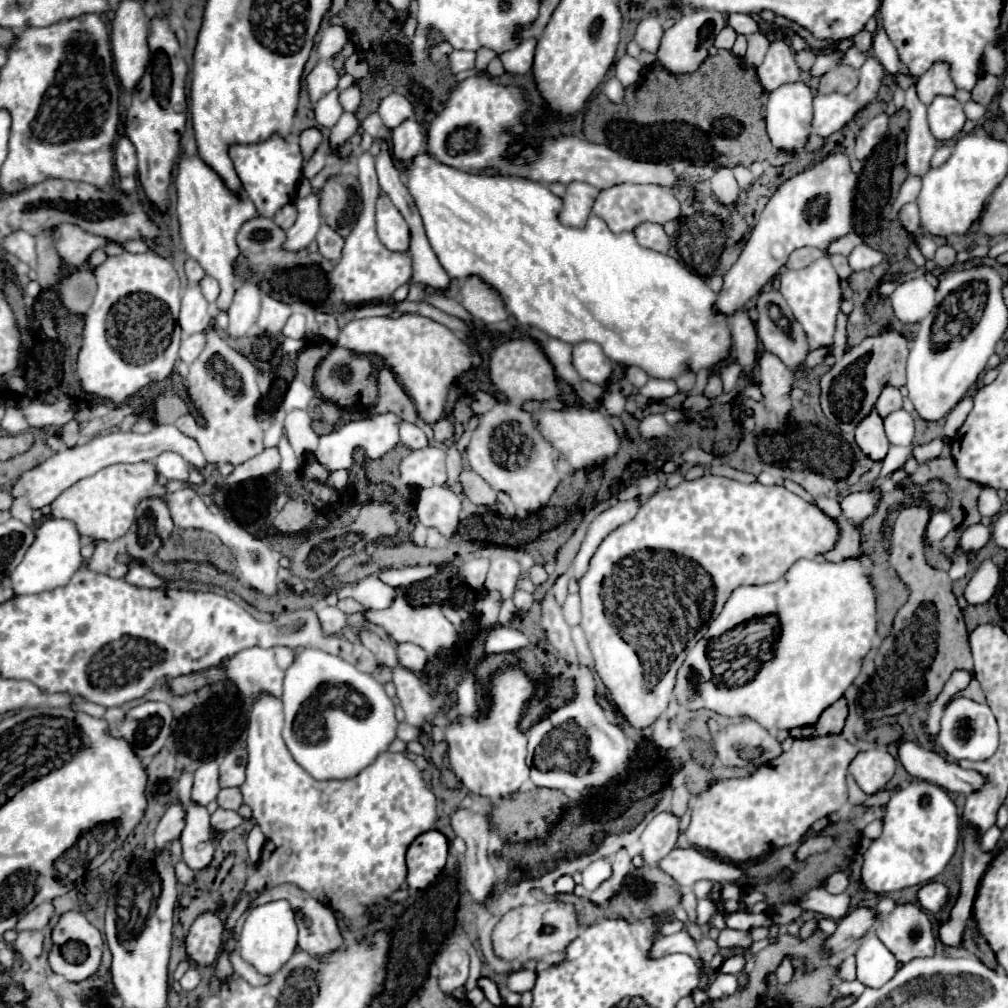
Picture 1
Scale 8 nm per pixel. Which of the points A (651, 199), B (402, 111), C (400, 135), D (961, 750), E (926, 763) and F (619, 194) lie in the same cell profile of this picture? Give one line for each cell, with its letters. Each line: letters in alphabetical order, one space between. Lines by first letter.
A F
B
C
D
E

